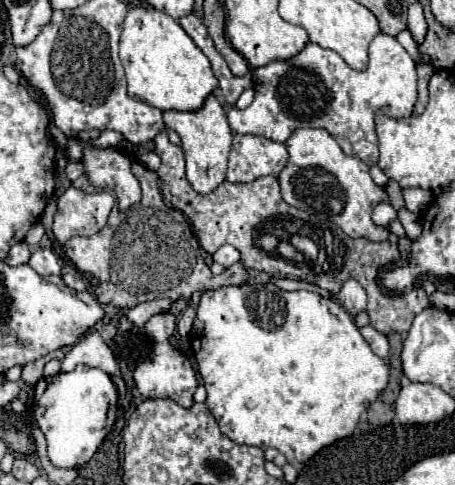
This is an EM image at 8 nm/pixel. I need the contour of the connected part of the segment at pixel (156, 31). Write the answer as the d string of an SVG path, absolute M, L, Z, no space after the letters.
M131 7L119 39L119 57L127 75L127 91L161 111L195 111L217 87L209 59L167 13L153 7Z

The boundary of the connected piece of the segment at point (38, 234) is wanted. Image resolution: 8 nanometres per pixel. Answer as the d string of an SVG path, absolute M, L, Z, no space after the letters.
M35 223L29 231L27 231L27 235L25 235L25 241L29 243L29 245L37 245L39 241L41 241L41 237L45 235L45 229L43 229L43 225L41 223Z

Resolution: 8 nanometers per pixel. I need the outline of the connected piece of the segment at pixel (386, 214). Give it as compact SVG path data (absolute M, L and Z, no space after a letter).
M381 203L373 209L373 221L377 225L389 225L393 219L397 219L397 211L389 203Z

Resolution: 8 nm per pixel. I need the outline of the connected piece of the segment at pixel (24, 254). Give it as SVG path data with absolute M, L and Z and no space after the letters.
M23 241L23 243L17 243L17 245L11 247L9 255L5 257L5 263L9 263L9 265L23 265L23 263L29 261L29 257L31 257L29 245Z

